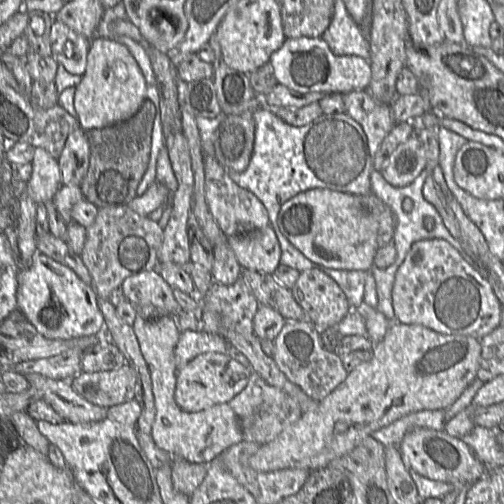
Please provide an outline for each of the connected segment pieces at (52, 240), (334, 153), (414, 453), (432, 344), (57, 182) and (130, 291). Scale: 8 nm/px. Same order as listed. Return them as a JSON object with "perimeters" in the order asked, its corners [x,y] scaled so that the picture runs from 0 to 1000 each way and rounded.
{"perimeters":[[[[99,460],[85,468],[71,468],[71,496],[105,516],[143,534],[171,563],[183,565],[183,552],[167,526],[161,506],[149,504],[133,484]]],[[[518,210],[512,216],[508,216],[502,224],[502,234],[504,234],[504,242],[506,242],[506,268],[504,268],[504,286],[502,286],[502,302],[500,302],[500,310],[496,315],[496,321],[492,325],[492,329],[488,331],[488,335],[480,341],[468,341],[462,337],[450,337],[456,353],[476,371],[490,375],[494,379],[498,379],[502,385],[506,385],[514,397],[522,403],[522,407],[526,409],[530,421],[532,421],[532,433],[536,438],[536,446],[542,450],[550,474],[554,478],[556,490],[558,490],[558,510],[556,510],[556,524],[558,526],[565,526],[565,528],[575,528],[591,538],[601,538],[601,536],[609,536],[609,534],[617,534],[617,532],[625,532],[631,536],[639,538],[639,532],[625,528],[627,522],[619,520],[617,516],[613,516],[611,512],[607,512],[587,490],[583,490],[573,478],[571,474],[556,460],[552,448],[550,448],[550,431],[556,419],[558,409],[571,399],[573,395],[577,395],[579,391],[583,391],[585,387],[615,377],[615,375],[623,375],[623,373],[647,373],[647,375],[655,375],[655,377],[663,377],[663,379],[671,379],[671,381],[685,381],[685,383],[696,383],[702,387],[724,387],[730,385],[734,381],[738,381],[738,373],[736,373],[736,341],[740,335],[740,319],[742,319],[742,308],[738,306],[732,298],[732,288],[730,288],[730,278],[728,278],[728,270],[718,254],[718,250],[704,240],[698,232],[694,232],[688,224],[659,224],[659,226],[639,226],[637,230],[633,230],[631,234],[627,234],[625,238],[621,238],[619,242],[615,242],[609,248],[603,250],[579,250],[575,246],[569,246],[567,242],[563,242],[558,234],[554,234],[538,214],[532,214],[528,210]]],[[[823,849],[802,863],[790,891],[802,921],[813,933],[853,952],[893,958],[901,966],[933,966],[962,940],[960,921],[935,889],[915,871],[897,867],[881,855]]],[[[778,639],[764,667],[744,681],[734,714],[716,720],[690,740],[687,752],[625,812],[603,817],[579,843],[546,871],[520,881],[494,909],[494,923],[514,937],[567,929],[621,935],[698,895],[726,865],[770,845],[782,835],[837,813],[883,813],[903,800],[940,756],[950,730],[954,685],[948,673],[919,665],[867,661],[831,643]]],[[[69,292],[62,327],[62,351],[52,361],[56,385],[71,405],[91,403],[123,367],[115,319],[89,296]]],[[[312,534],[284,538],[248,552],[238,567],[250,595],[268,609],[302,605],[347,627],[359,617],[345,593],[343,573]]]]}

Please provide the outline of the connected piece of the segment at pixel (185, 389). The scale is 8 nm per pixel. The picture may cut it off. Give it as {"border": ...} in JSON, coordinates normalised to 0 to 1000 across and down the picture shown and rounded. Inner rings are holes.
{"border":[[[409,698],[379,712],[351,736],[345,790],[359,813],[395,817],[429,802],[452,800],[492,760],[498,730],[484,726],[452,704]]]}

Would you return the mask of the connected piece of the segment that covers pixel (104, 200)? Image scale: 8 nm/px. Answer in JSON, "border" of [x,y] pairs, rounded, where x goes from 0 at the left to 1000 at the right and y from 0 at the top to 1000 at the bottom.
{"border":[[[288,196],[276,218],[256,236],[202,254],[167,260],[177,284],[177,329],[157,371],[167,395],[194,413],[252,407],[270,391],[270,377],[294,331],[300,268],[310,212]]]}

